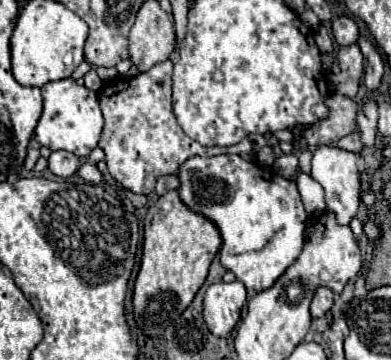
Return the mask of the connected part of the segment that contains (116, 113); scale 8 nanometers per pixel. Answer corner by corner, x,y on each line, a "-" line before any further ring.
166,59
146,73
130,79
116,79
106,83
98,91
100,109
104,115
104,133
100,139
100,149
106,153
106,165
110,175
128,191
148,195
154,191
156,179
162,175
176,175
178,167
192,155
212,157
220,153
254,155
264,145
272,145
278,139
274,135
248,135
232,147
204,147
190,139
178,125
172,113
172,61

